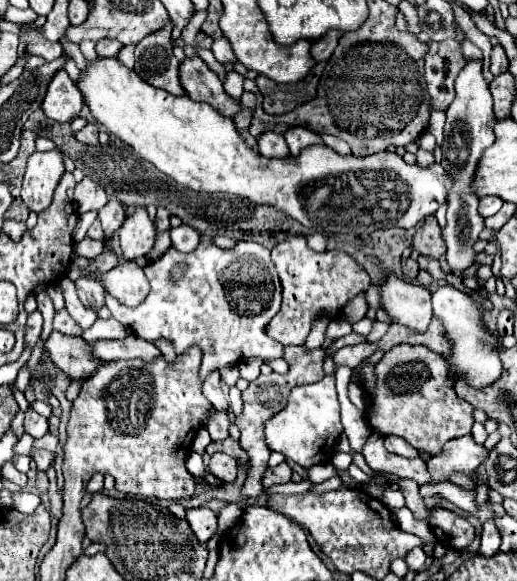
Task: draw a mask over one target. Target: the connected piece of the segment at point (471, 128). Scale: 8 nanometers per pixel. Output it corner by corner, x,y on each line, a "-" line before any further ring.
468,60
462,72
456,78
456,98
446,112
446,128
444,128
444,144
442,144
442,168
452,178
452,188
448,192
448,214
446,226
442,230
442,238
446,242
446,264
450,274
460,280
466,280
466,268
474,266
478,252
474,244
480,240
480,232
484,226
484,216
478,212
478,194
474,192
474,180
478,162
486,148
494,144
494,112
492,112
492,96
488,90
488,82
482,76
482,62

